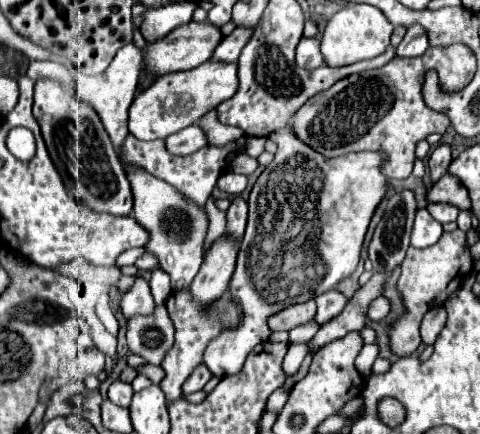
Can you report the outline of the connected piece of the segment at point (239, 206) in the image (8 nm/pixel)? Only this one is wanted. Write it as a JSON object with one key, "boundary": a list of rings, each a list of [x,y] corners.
{"boundary":[[[241,197],[234,198],[234,202],[228,208],[228,224],[226,224],[226,232],[228,234],[238,238],[244,232],[246,212],[248,212],[248,202],[242,200]]]}

